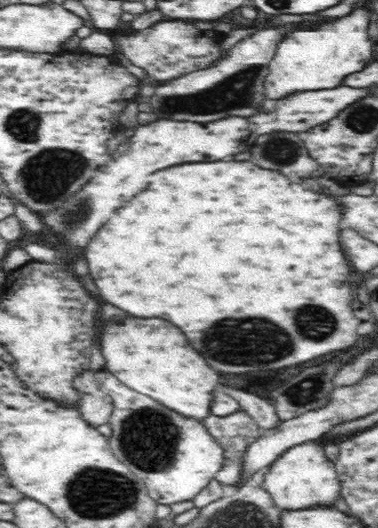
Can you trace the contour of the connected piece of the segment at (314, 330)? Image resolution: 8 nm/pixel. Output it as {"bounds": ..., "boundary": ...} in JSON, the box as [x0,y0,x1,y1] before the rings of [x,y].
{"bounds":[85,160,362,374],"boundary":[[[237,160],[195,162],[195,164],[173,166],[171,170],[161,170],[159,174],[155,174],[155,182],[149,184],[149,188],[143,190],[143,194],[137,194],[135,198],[131,198],[131,202],[127,202],[127,206],[121,206],[117,224],[109,222],[107,226],[103,226],[103,230],[99,230],[99,234],[95,234],[95,238],[91,238],[85,250],[85,258],[89,262],[89,272],[91,272],[95,286],[99,288],[101,296],[109,304],[119,306],[131,316],[165,318],[173,322],[185,332],[191,346],[197,352],[201,352],[207,364],[213,366],[217,372],[245,374],[257,368],[259,370],[273,370],[273,368],[279,370],[291,364],[303,364],[303,362],[315,360],[321,354],[345,350],[353,346],[359,338],[357,326],[362,320],[353,316],[353,308],[349,304],[351,302],[351,288],[349,288],[351,268],[339,244],[339,206],[335,206],[335,202],[331,202],[329,196],[311,192],[303,188],[303,184],[289,182],[287,176],[273,172],[273,170],[263,170],[255,166],[253,162],[237,162]]]}

